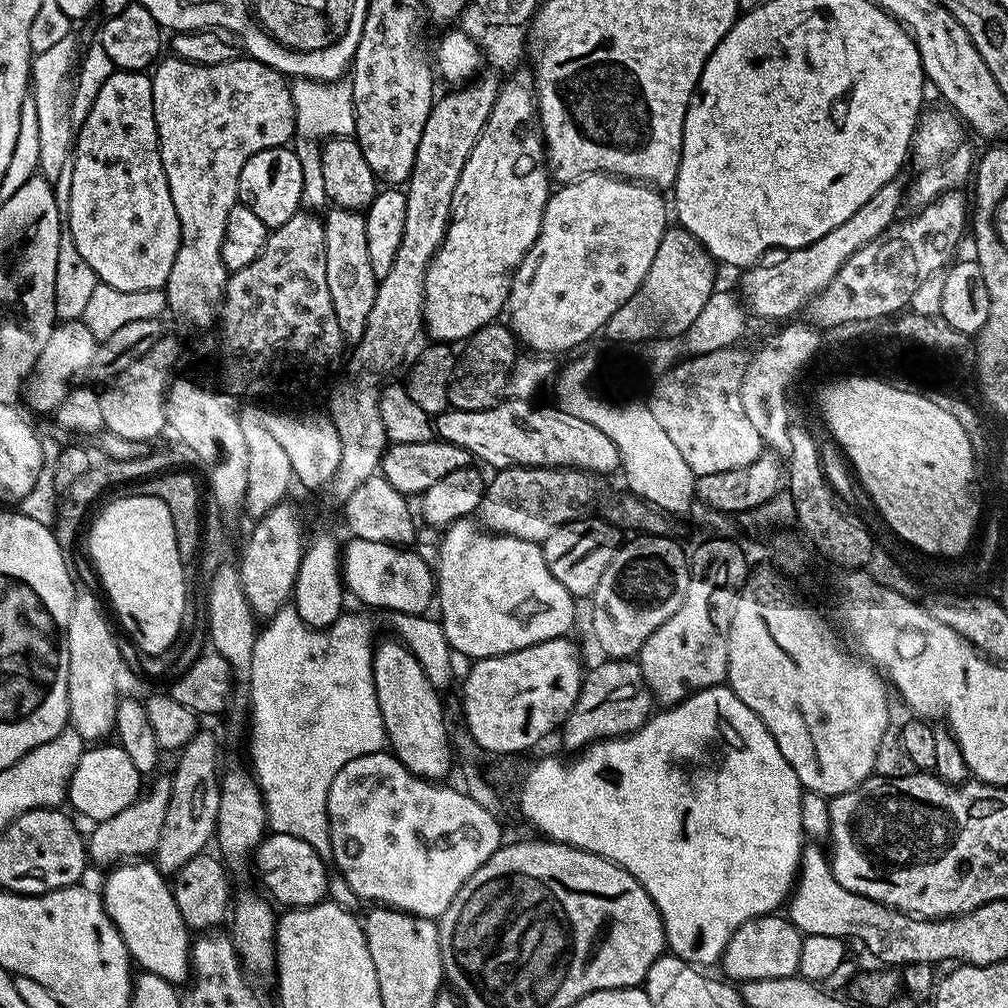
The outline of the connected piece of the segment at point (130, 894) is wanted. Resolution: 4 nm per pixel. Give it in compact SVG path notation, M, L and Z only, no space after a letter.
M124 862L109 872L112 873L102 887L104 908L118 934L122 934L129 956L143 971L158 974L158 978L166 978L171 984L183 985L189 979L192 962L190 929L182 914L178 914L178 902L174 902L164 873L152 862Z

